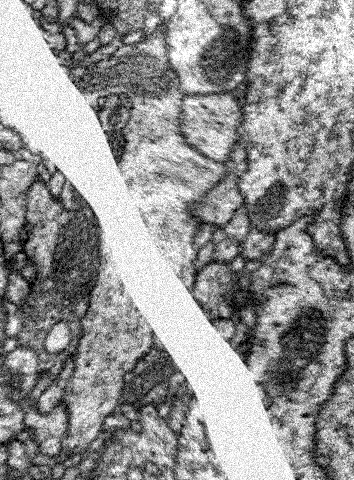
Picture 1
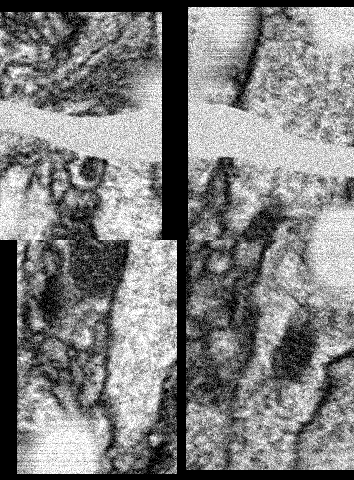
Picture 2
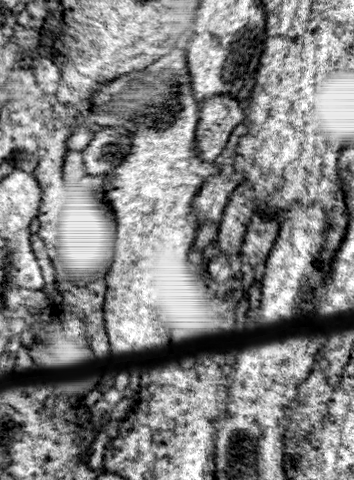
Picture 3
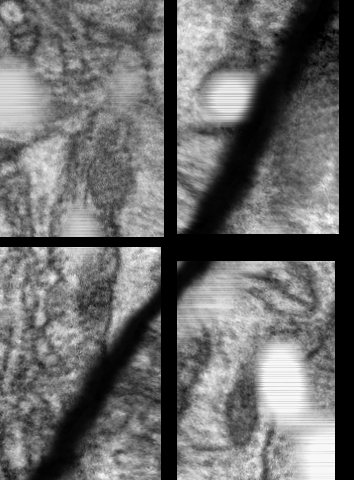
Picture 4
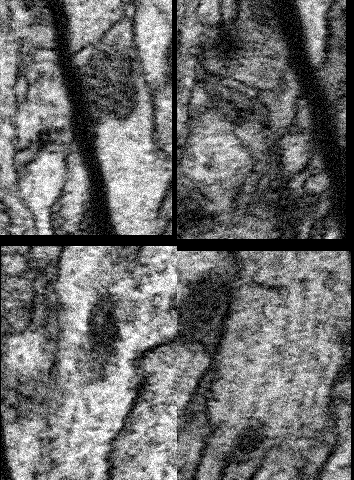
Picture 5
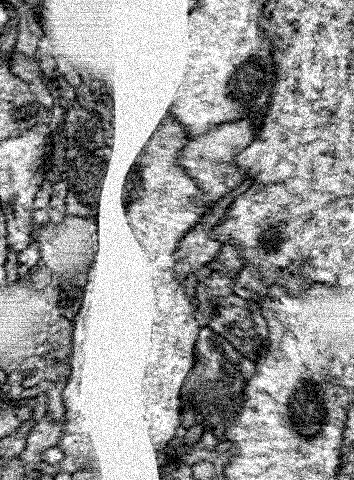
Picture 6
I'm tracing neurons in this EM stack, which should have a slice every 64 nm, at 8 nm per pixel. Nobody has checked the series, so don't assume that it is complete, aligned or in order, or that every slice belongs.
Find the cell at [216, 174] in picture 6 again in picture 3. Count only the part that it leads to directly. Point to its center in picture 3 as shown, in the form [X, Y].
[221, 114]

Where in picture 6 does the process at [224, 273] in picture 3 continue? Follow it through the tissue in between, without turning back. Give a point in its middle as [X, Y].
[218, 284]

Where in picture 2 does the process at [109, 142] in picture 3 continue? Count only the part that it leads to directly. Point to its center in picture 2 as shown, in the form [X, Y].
[85, 173]

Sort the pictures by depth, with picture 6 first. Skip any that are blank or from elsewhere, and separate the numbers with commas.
6, 4, 1, 2, 5, 3

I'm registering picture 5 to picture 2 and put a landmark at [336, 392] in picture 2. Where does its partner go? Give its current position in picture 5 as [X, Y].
[145, 392]

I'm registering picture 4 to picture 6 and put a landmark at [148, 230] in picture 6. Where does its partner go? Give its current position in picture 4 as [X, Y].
[132, 232]

